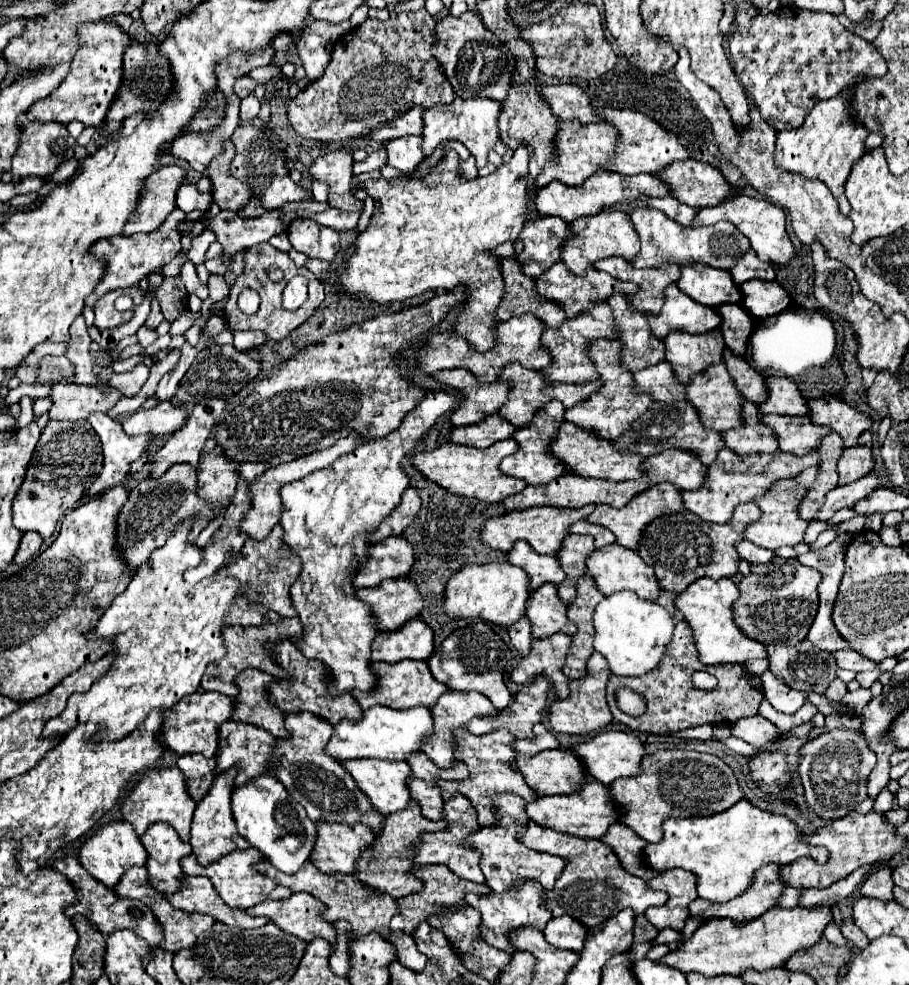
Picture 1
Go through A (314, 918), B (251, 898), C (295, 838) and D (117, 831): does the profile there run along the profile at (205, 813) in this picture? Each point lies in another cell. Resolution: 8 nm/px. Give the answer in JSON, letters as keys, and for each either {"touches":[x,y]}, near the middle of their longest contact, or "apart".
{"A":"apart","B":{"touches":[217,859]},"C":{"touches":[235,820]},"D":"apart"}

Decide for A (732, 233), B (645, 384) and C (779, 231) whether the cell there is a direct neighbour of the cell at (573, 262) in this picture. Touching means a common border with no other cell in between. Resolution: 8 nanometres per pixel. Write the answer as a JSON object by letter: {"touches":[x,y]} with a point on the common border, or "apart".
{"A":{"touches":[638,236]},"B":"apart","C":"apart"}

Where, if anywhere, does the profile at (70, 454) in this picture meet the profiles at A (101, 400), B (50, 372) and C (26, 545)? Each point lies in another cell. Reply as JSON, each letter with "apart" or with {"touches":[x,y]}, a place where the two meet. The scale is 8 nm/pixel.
{"A":{"touches":[67,420]},"B":"apart","C":{"touches":[36,531]}}

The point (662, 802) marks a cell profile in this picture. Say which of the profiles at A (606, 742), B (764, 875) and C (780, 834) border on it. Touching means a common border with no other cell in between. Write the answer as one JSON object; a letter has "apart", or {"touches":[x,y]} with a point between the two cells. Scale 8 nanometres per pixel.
{"A":{"touches":[632,775]},"B":"apart","C":{"touches":[691,817]}}

